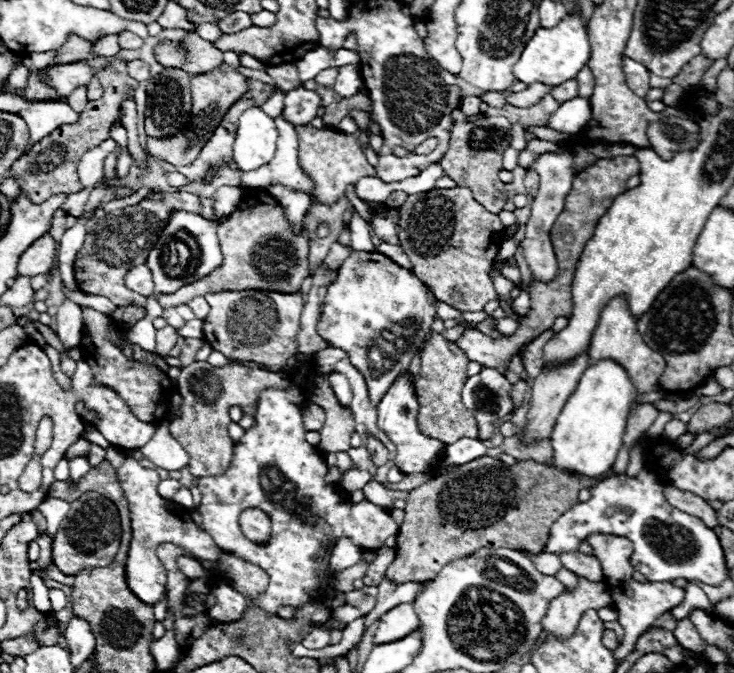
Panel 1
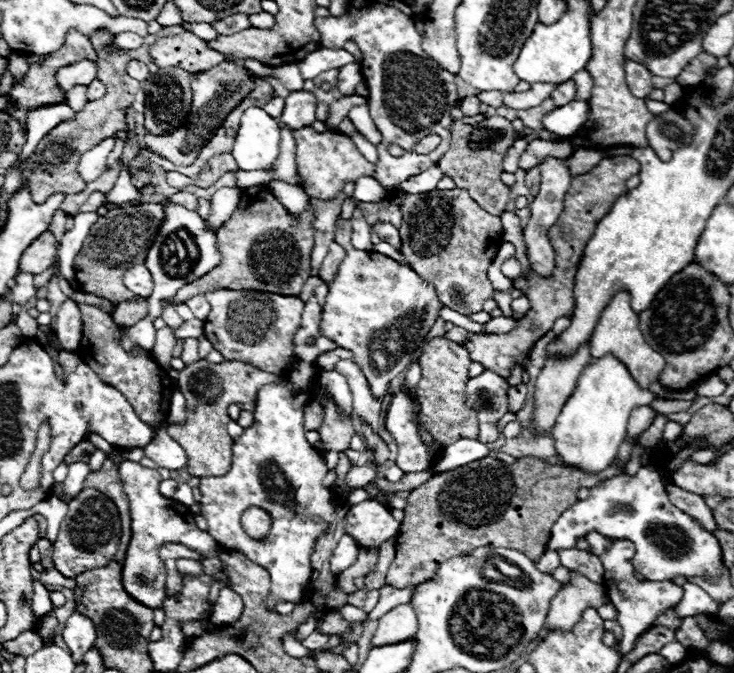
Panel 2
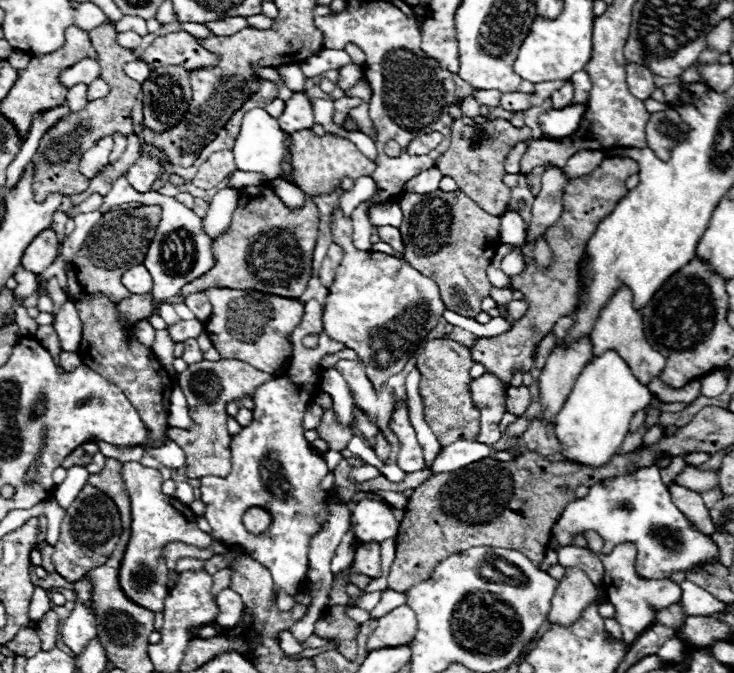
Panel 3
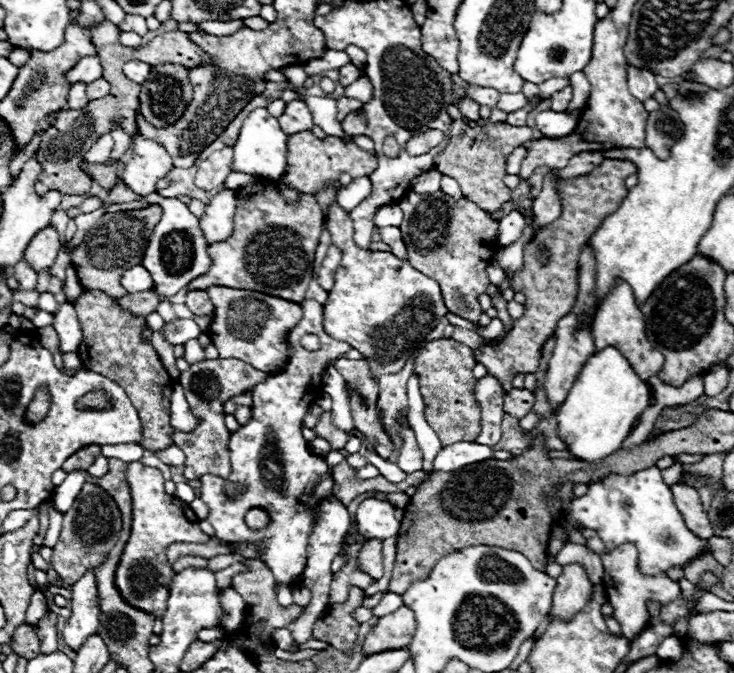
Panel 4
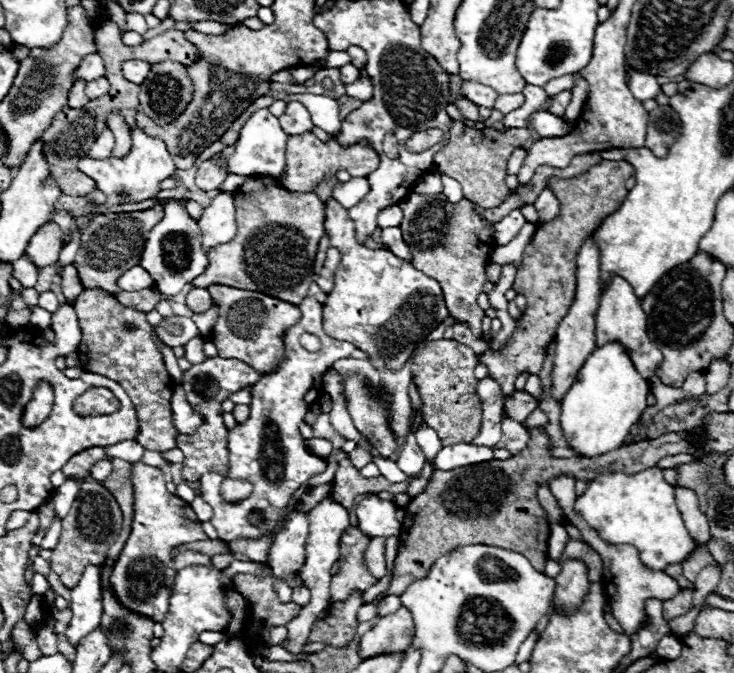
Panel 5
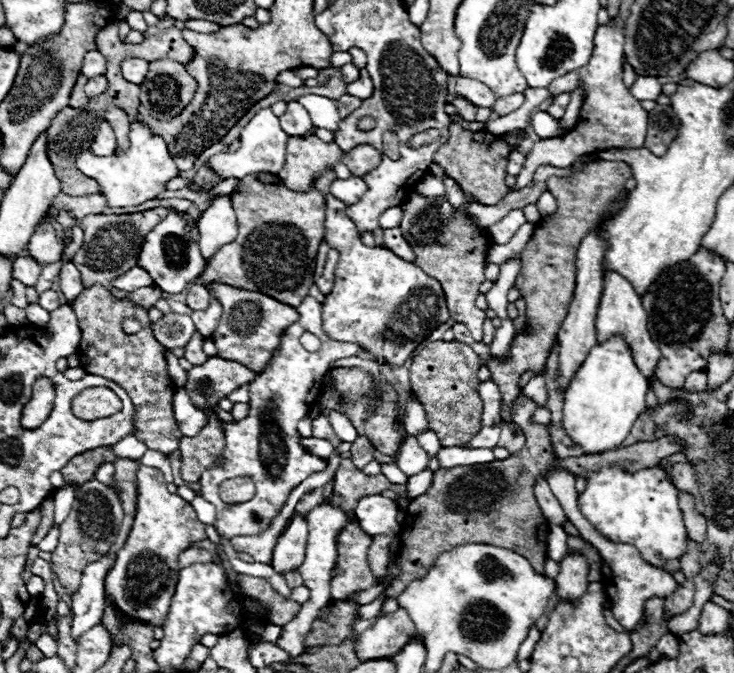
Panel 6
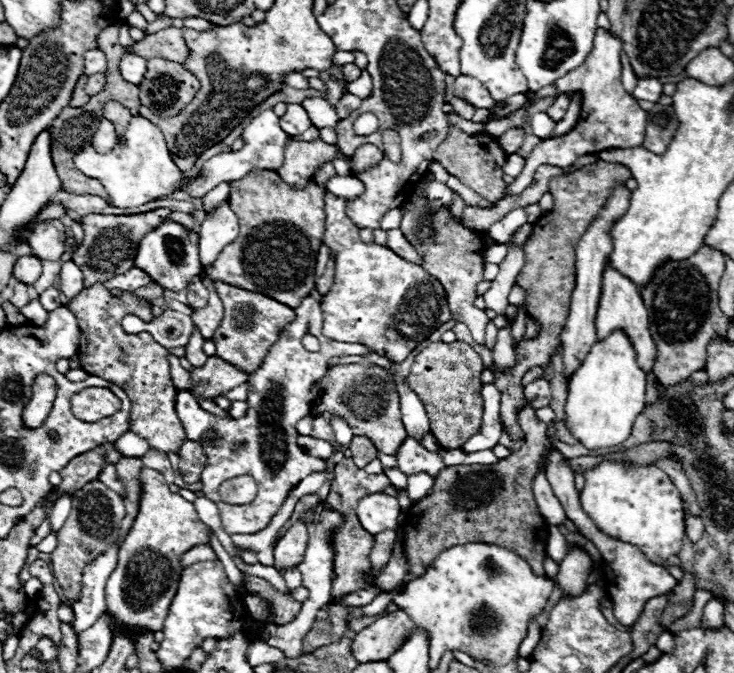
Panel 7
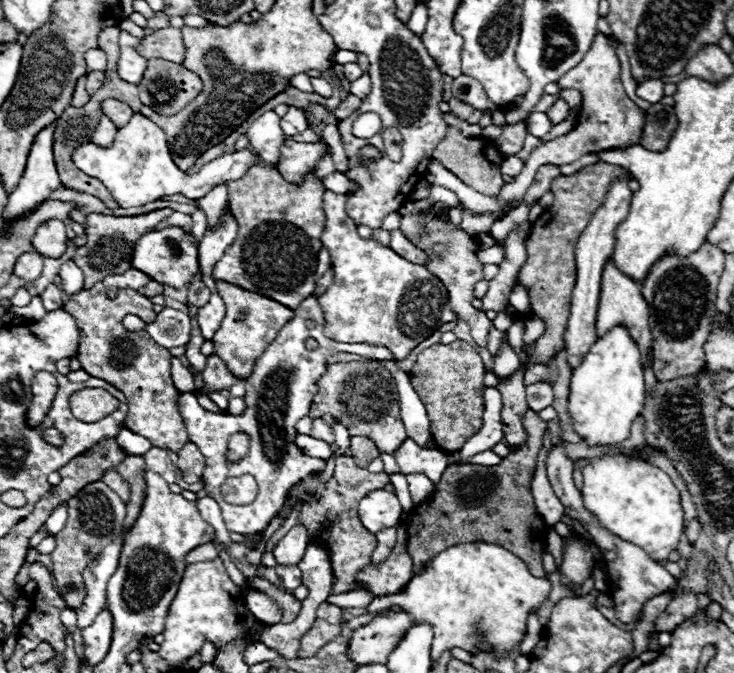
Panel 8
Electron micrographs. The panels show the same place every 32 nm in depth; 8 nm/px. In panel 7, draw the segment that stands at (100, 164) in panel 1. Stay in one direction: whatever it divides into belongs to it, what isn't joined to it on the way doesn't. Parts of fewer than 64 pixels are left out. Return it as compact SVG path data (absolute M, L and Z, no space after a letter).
M102 118L98 130L94 132L92 136L92 146L98 150L98 152L110 152L114 148L114 142L116 142L116 130L114 130L114 124L106 118Z

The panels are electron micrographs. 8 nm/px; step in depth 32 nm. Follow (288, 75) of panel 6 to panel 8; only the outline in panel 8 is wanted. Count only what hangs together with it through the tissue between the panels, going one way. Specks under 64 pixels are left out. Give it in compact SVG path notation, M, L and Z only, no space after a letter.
M305 73L293 76L290 80L290 85L304 92L314 92L310 77Z

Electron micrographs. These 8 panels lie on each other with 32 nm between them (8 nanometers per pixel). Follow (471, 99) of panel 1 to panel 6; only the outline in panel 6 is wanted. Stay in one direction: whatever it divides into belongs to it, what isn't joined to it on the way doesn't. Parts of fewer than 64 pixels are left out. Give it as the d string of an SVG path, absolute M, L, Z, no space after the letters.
M454 98L452 100L452 106L458 110L458 114L464 118L464 120L474 120L474 116L476 116L476 106L474 104L470 104L468 100L462 100L462 98Z

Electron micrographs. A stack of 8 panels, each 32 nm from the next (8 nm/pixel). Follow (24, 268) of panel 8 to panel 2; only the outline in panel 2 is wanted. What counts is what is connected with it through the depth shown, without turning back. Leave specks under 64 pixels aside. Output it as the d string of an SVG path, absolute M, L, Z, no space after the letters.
M18 270L18 276L16 278L16 286L10 290L8 298L14 302L14 304L26 304L34 294L36 294L36 288L34 288L34 276L32 274L26 274L22 270Z

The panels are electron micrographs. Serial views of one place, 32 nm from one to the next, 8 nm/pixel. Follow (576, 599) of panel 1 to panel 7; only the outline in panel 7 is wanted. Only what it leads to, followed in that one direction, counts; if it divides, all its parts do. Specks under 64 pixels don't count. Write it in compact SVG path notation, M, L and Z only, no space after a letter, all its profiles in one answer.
M568 546L568 554L560 562L558 584L568 596L580 596L592 570L590 554L578 546Z

